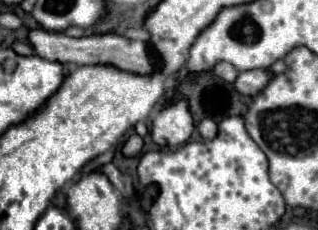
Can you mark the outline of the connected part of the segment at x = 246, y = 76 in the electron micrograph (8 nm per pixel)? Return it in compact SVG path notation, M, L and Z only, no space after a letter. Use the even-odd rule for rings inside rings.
M253 69L253 71L243 71L239 73L237 81L235 81L235 89L247 97L255 97L257 93L261 93L261 89L265 89L265 85L269 83L273 75L267 69Z

